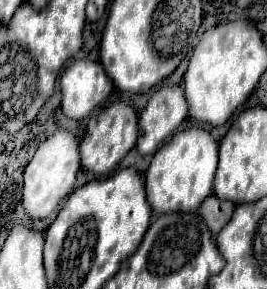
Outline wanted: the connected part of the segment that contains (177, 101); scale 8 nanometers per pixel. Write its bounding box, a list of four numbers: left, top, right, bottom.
[137,86,187,154]

